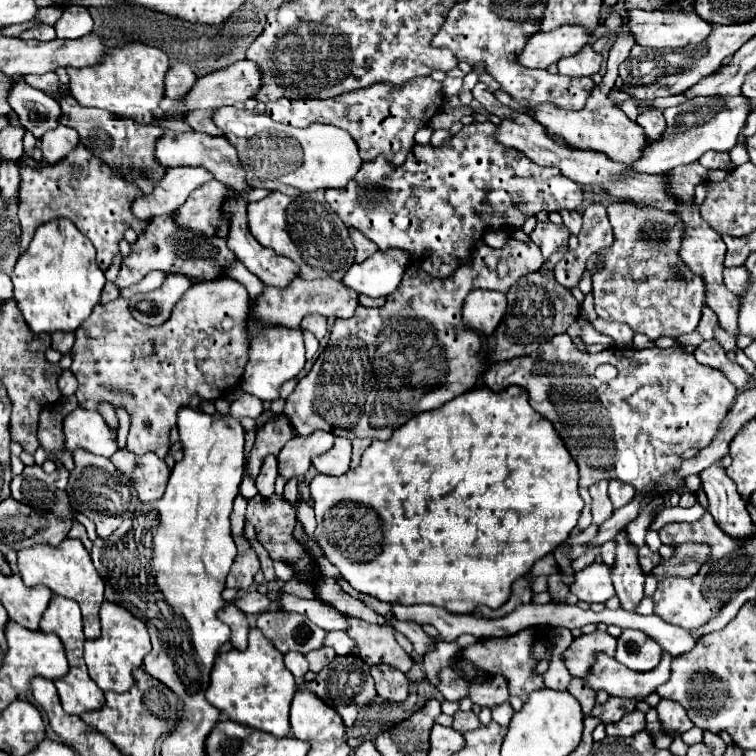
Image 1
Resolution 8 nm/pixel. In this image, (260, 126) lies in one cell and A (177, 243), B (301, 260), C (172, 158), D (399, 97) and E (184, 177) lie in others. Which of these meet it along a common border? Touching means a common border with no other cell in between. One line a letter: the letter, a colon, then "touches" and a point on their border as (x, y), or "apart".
A: apart
B: touches (293, 195)
C: touches (239, 159)
D: touches (322, 123)
E: apart

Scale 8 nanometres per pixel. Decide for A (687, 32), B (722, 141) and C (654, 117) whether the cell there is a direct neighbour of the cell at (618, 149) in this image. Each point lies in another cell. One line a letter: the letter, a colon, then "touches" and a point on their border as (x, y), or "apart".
A: touches (632, 36)
B: touches (641, 153)
C: touches (643, 130)

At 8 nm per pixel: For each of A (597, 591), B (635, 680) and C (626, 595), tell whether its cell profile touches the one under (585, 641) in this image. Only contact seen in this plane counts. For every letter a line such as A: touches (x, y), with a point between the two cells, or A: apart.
A: apart
B: touches (596, 662)
C: apart

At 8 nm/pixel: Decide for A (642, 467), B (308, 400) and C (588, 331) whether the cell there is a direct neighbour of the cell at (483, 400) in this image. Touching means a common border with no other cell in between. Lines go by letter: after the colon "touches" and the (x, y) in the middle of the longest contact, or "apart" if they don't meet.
A: touches (544, 417)
B: touches (426, 412)
C: apart

